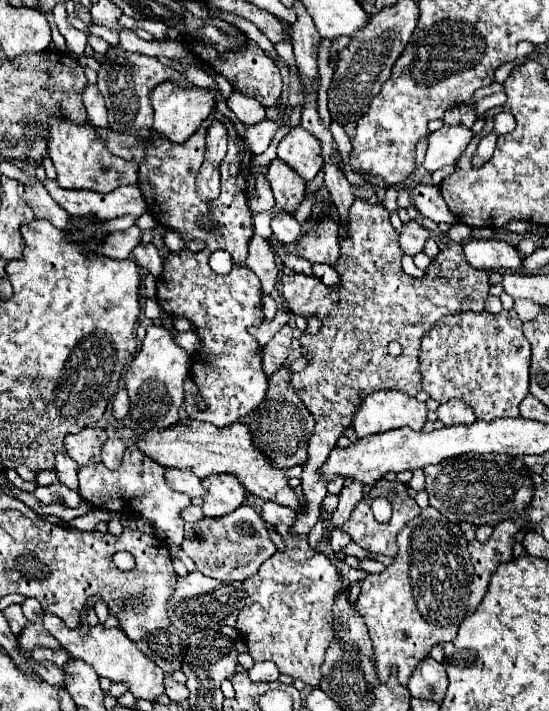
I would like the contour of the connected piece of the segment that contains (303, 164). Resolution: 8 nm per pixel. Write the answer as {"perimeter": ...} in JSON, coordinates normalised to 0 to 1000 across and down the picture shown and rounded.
{"perimeter":[[[552,177],[530,180],[508,200],[505,219],[523,228],[537,242],[545,242],[556,253],[570,253],[588,233],[581,197],[552,183]]]}

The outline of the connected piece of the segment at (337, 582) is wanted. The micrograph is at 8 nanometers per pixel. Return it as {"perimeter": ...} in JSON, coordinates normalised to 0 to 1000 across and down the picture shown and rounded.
{"perimeter":[[[505,737],[499,743],[523,765],[523,774],[501,776],[479,790],[468,807],[443,819],[450,850],[435,861],[428,880],[464,931],[497,928],[512,948],[545,954],[574,968],[585,956],[581,940],[592,914],[607,900],[607,886],[599,880],[607,841],[639,819],[614,807],[614,799],[596,782],[563,771],[559,754],[530,754],[528,741],[519,737]]]}

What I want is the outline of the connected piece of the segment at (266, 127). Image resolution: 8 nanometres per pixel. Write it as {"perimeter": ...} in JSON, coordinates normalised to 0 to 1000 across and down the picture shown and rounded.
{"perimeter":[[[479,169],[479,172],[464,174],[464,177],[446,180],[443,197],[446,197],[446,203],[457,208],[461,217],[475,217],[475,214],[483,214],[483,211],[490,208],[494,194],[501,191],[505,180],[508,180],[505,172],[486,172],[486,169]]]}

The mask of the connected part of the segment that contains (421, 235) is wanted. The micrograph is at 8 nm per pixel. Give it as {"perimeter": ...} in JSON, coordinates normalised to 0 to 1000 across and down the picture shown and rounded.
{"perimeter":[[[749,309],[745,315],[734,315],[734,323],[727,326],[727,343],[738,357],[756,360],[756,357],[770,354],[770,343],[781,332],[785,332],[781,323],[774,323],[763,312]]]}

